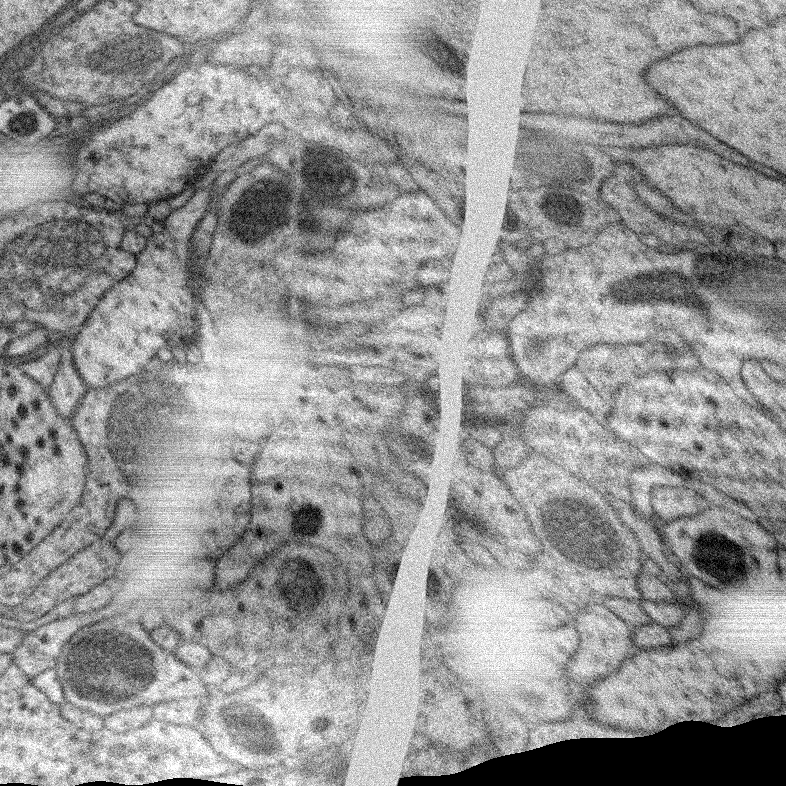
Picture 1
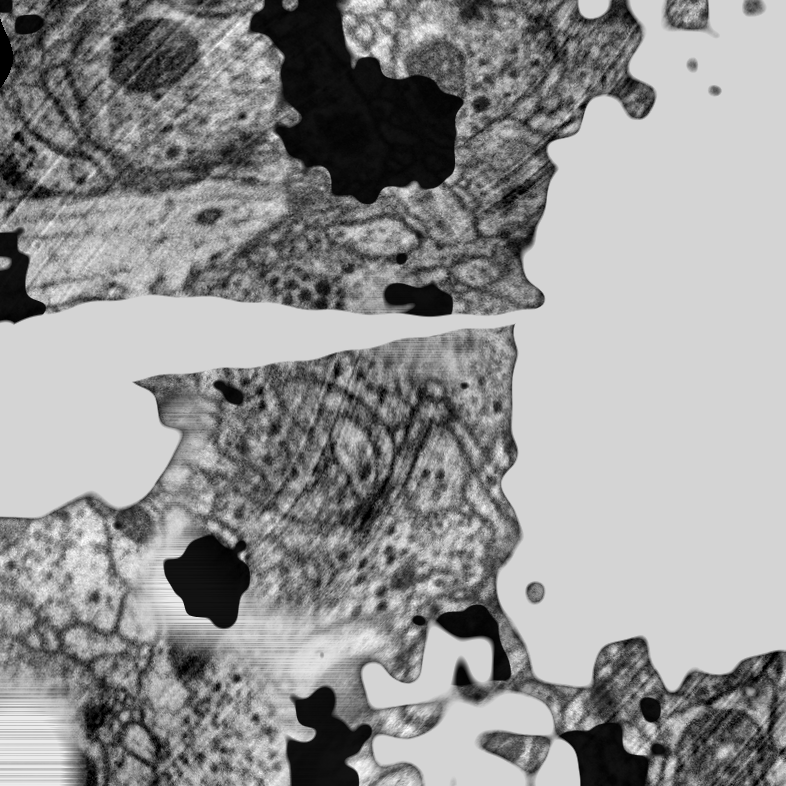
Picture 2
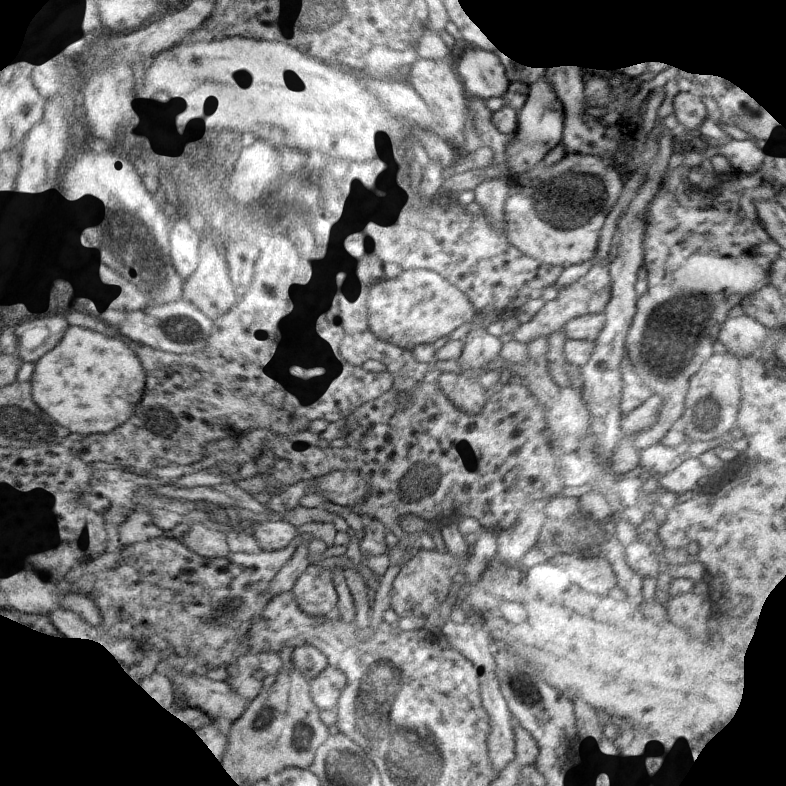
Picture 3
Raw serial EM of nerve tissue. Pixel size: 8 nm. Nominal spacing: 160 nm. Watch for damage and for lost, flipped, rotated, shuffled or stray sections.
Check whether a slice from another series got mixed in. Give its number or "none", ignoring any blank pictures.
1

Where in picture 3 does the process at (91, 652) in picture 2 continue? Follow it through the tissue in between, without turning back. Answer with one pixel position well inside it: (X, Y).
(766, 306)

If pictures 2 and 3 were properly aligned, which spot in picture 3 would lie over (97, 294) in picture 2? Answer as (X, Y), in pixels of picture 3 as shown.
(585, 583)

